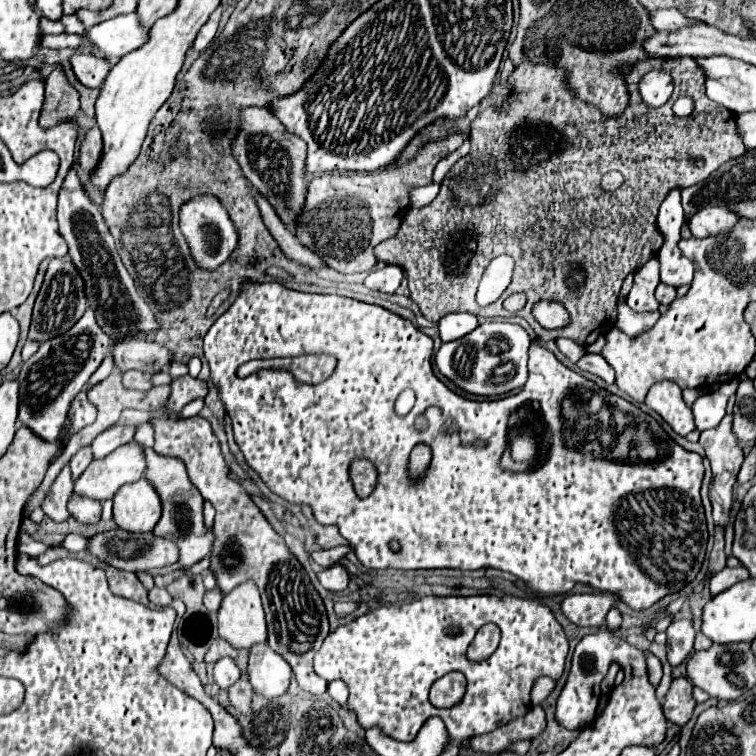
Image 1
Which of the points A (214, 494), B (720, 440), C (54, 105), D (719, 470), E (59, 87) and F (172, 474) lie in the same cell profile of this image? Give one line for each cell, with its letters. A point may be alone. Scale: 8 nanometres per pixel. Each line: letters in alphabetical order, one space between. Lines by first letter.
A
B D
C E
F

